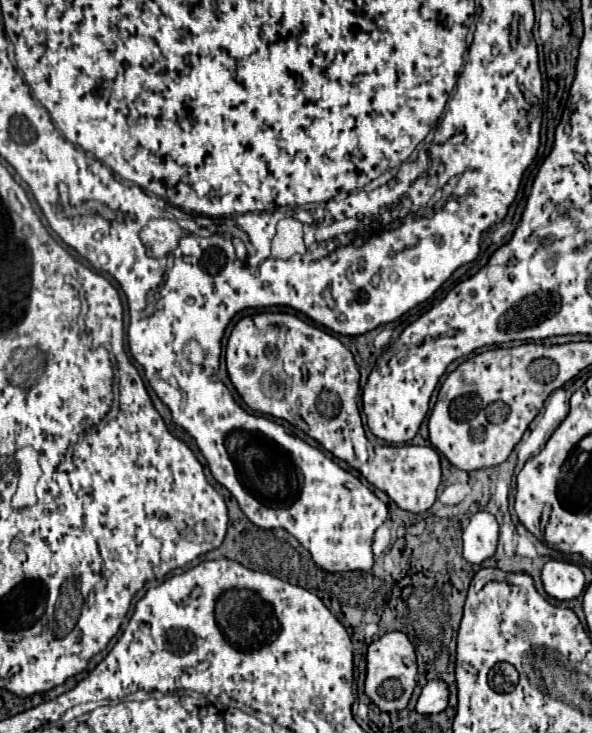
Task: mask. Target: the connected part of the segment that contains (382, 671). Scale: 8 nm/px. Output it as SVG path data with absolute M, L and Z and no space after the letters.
M391 631L375 639L367 649L367 679L365 679L365 695L387 713L401 711L407 707L411 693L417 685L417 663L415 649L409 643L407 635L401 631Z

